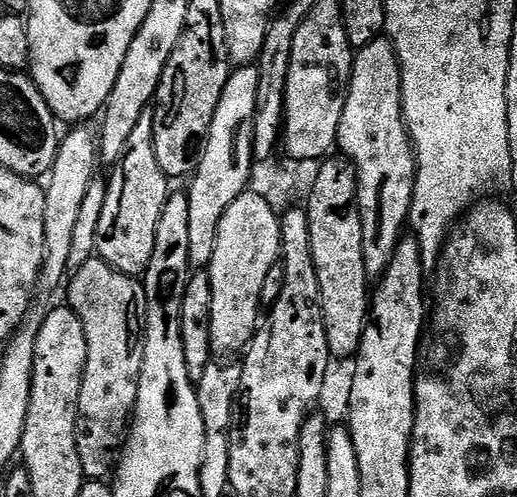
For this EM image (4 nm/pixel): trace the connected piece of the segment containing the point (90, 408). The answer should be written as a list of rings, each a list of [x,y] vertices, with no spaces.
[[[96,256],[72,271],[68,286],[67,305],[76,312],[79,320],[83,320],[83,332],[87,332],[87,368],[83,372],[83,384],[77,405],[79,464],[83,464],[86,479],[105,480],[117,469],[121,447],[125,445],[127,431],[131,425],[133,407],[137,404],[145,347],[145,288],[134,275],[119,272]]]

